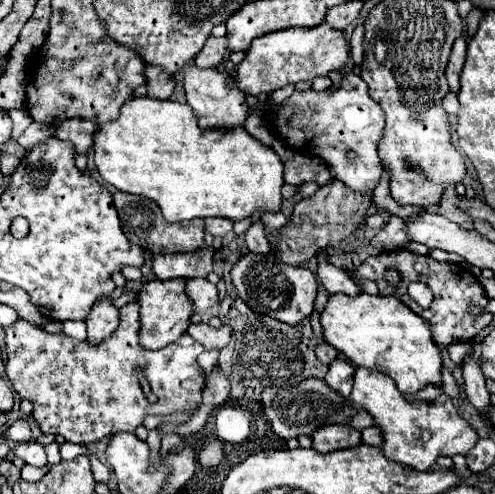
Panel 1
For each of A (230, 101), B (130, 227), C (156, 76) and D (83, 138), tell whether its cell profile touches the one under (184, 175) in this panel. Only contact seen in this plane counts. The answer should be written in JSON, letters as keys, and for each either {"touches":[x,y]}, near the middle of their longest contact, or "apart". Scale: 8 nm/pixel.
{"A":{"touches":[209,127]},"B":{"touches":[159,207]},"C":{"touches":[156,98]},"D":{"touches":[95,135]}}

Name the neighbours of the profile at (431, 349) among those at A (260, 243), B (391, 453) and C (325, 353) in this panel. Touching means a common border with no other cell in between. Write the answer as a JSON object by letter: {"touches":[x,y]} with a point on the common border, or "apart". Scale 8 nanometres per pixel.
{"A":"apart","B":{"touches":[385,374]},"C":{"touches":[331,345]}}

